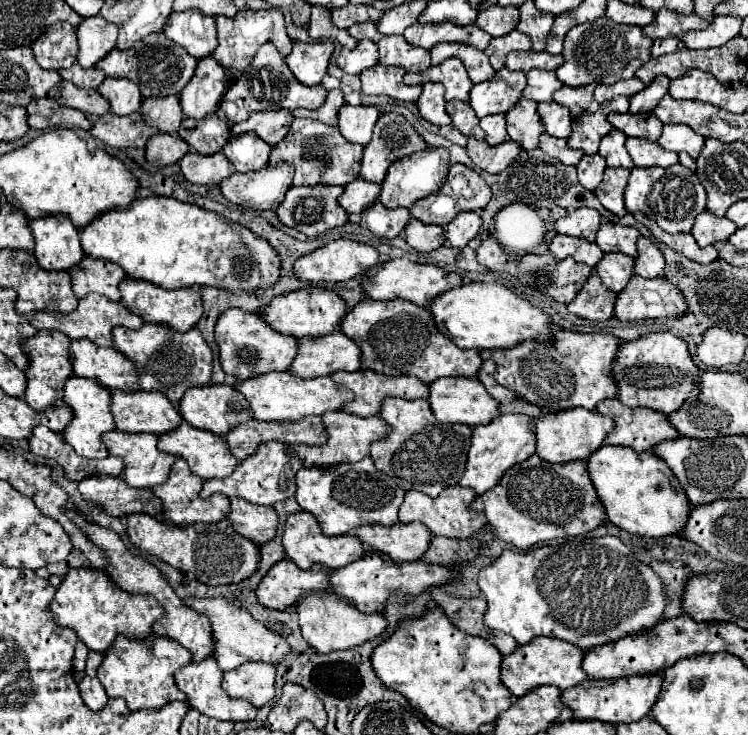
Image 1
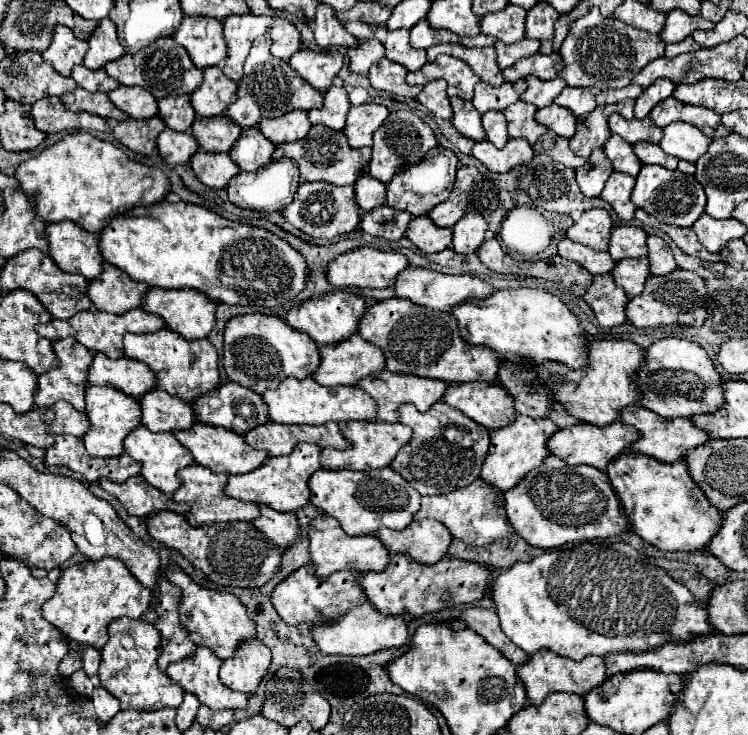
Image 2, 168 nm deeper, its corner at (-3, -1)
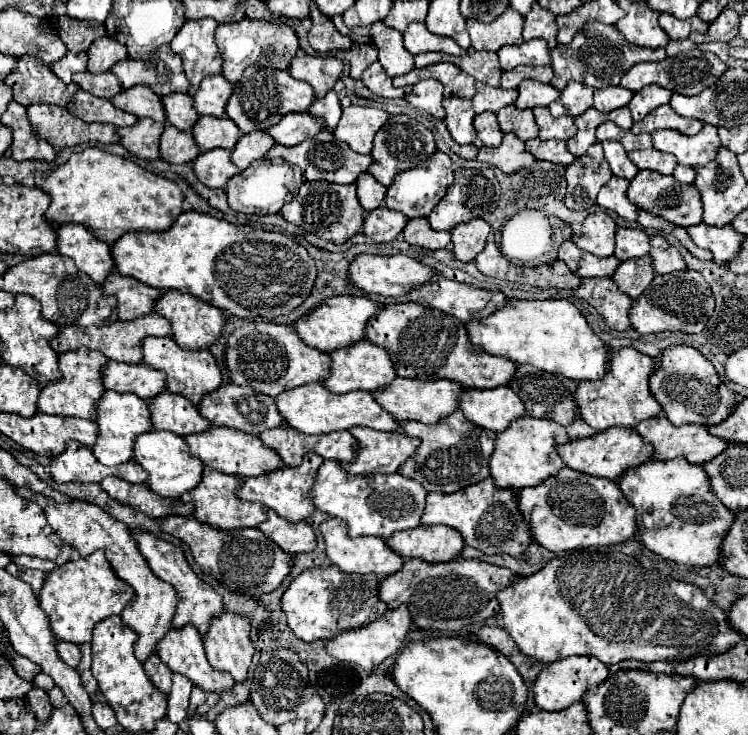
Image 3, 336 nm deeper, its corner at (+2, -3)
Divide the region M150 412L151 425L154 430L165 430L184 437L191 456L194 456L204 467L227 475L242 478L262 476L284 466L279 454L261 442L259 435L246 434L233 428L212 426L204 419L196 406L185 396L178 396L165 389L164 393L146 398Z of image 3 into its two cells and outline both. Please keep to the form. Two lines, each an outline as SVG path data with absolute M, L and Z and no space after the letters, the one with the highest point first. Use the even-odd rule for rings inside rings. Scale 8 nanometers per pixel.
M165 389L164 393L146 398L154 430L165 430L186 437L203 433L212 426L196 406L185 396L178 396Z
M210 426L203 433L195 433L184 437L191 456L194 456L204 467L227 475L242 478L262 476L272 470L284 466L279 454L261 442L259 435L246 434L233 428Z

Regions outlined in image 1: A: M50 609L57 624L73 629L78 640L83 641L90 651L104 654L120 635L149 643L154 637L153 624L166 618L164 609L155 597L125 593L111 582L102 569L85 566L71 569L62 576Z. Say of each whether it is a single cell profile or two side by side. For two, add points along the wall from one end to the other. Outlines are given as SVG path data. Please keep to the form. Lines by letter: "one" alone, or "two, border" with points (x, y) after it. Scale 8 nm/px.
A: one

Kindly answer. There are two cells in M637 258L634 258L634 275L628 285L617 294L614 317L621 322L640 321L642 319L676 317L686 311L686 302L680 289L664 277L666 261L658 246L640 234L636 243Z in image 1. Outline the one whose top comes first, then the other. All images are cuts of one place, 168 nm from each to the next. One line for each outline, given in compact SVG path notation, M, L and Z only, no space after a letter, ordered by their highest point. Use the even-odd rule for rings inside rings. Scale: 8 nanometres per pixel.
M640 234L636 247L638 255L637 258L634 258L634 274L640 275L644 279L664 276L666 261L658 246Z
M634 274L628 285L617 294L614 317L621 322L642 319L676 317L686 311L680 289L664 276L644 279Z

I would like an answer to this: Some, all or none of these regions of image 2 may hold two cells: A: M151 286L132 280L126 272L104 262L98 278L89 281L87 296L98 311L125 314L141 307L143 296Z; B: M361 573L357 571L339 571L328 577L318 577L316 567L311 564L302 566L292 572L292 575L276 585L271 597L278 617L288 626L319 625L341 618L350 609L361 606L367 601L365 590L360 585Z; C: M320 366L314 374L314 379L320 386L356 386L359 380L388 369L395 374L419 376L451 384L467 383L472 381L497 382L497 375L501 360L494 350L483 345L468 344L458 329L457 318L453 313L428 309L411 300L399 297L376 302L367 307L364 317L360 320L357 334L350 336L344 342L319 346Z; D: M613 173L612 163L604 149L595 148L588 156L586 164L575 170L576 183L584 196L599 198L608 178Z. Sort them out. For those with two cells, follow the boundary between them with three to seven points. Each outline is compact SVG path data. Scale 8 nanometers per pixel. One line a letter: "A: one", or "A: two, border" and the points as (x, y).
A: one
B: one
C: two, border (357, 334), (359, 333), (373, 343), (383, 353), (386, 368)
D: one

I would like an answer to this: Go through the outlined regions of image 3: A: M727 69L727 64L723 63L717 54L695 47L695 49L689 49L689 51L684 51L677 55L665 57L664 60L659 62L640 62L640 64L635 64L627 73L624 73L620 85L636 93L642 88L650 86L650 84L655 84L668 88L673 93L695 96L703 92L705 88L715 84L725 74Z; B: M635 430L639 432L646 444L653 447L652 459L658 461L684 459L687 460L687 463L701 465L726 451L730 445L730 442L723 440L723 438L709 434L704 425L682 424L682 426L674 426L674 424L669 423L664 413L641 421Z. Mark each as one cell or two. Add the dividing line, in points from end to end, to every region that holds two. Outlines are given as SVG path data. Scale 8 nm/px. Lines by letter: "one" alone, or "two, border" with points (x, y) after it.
A: one
B: one

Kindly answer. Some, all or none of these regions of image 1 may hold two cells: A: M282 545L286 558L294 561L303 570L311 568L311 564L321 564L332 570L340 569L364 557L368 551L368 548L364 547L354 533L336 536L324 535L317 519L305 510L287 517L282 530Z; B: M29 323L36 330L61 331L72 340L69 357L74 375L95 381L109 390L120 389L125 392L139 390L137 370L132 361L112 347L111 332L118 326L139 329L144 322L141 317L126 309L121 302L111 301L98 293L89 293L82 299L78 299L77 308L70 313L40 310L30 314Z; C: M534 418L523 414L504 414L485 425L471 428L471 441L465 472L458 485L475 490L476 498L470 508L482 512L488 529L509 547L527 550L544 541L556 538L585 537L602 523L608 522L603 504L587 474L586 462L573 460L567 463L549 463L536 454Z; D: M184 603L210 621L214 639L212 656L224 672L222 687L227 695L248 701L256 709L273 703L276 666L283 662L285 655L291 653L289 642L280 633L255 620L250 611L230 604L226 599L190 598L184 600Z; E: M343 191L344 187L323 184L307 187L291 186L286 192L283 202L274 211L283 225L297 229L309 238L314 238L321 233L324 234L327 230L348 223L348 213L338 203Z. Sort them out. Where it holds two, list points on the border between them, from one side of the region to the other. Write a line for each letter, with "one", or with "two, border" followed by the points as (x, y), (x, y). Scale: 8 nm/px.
A: one
B: two, border (72, 340), (86, 337), (102, 346), (111, 347)
C: two, border (535, 454), (514, 463), (493, 486), (476, 496)
D: two, border (275, 666), (270, 662), (257, 660), (245, 662), (233, 670), (226, 670), (224, 672)
E: one

